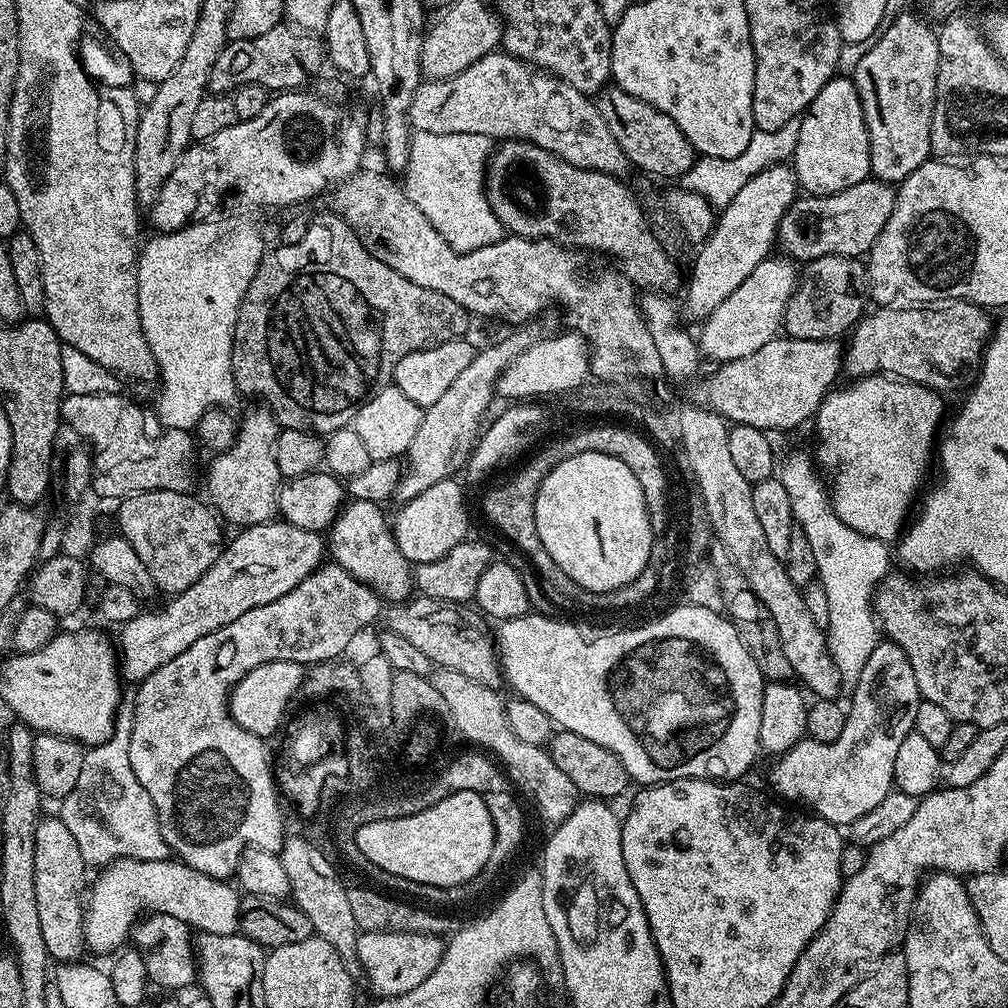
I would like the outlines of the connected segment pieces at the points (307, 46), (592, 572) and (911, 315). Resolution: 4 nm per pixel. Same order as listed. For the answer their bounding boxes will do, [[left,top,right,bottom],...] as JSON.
[[213,23,326,95],[534,452,653,592],[842,300,994,390]]

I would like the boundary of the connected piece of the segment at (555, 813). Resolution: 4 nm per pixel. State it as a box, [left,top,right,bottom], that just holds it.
[430,667,578,826]

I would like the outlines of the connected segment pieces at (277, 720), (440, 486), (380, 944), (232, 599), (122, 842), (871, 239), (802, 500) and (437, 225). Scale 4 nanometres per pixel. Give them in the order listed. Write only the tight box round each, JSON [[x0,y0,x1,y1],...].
[[228,660,305,738],[391,478,469,566],[357,932,441,997],[118,518,326,682],[58,699,169,866],[776,178,896,262],[778,451,890,686],[402,131,506,252]]

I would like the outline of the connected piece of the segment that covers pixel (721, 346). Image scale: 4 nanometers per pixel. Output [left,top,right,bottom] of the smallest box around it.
[698,254,798,362]

